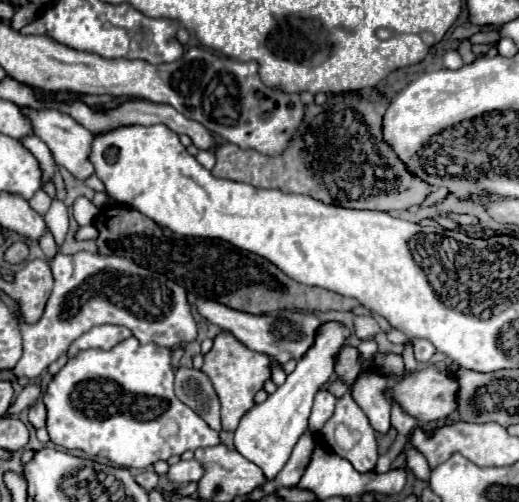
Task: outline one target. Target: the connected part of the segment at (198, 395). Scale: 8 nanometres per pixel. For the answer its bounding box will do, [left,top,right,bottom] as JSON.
[176,367,222,430]

